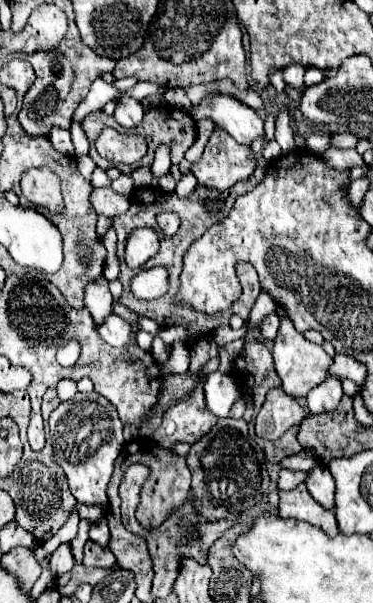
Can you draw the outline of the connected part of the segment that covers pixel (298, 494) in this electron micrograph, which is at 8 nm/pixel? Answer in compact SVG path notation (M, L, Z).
M301 483L291 491L281 491L279 489L279 517L283 519L299 519L307 521L311 525L321 527L327 535L337 535L337 519L333 511L325 511L307 491L307 487Z

